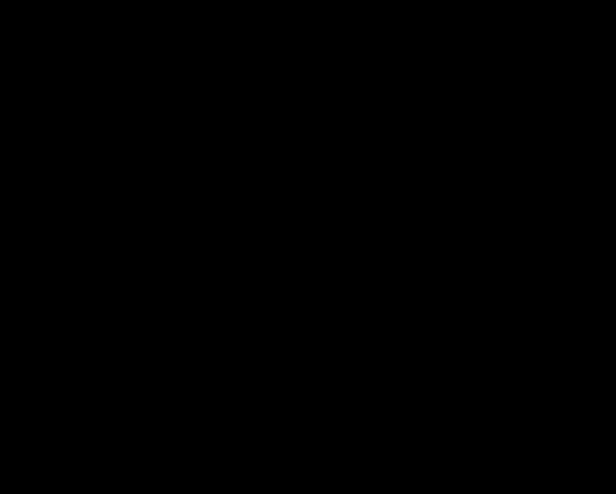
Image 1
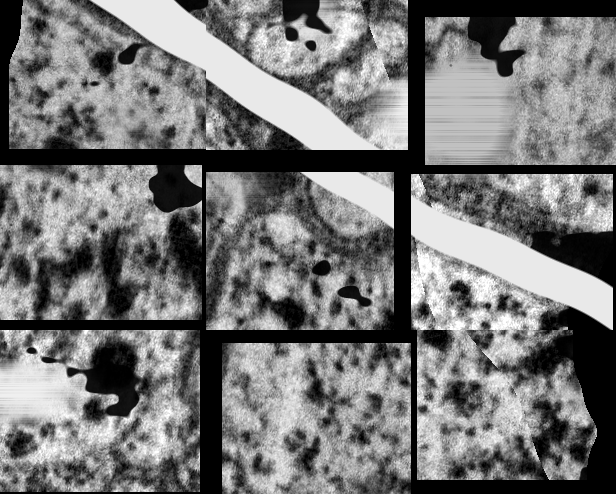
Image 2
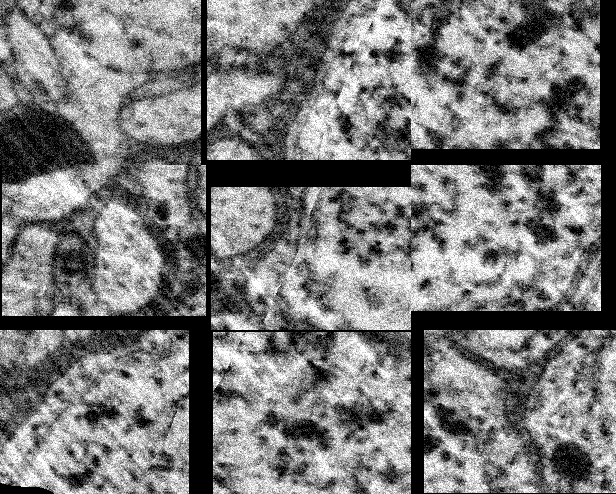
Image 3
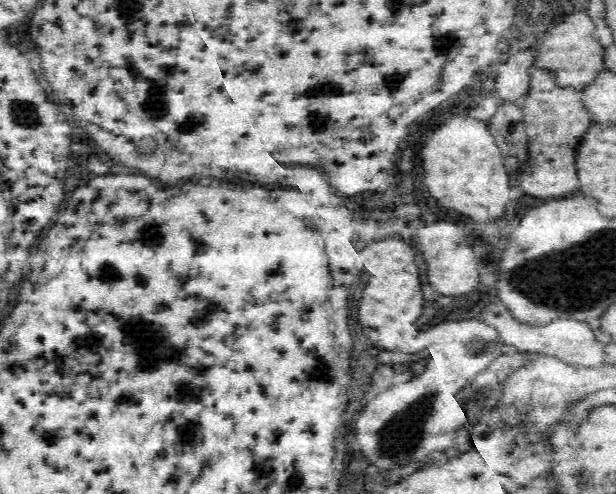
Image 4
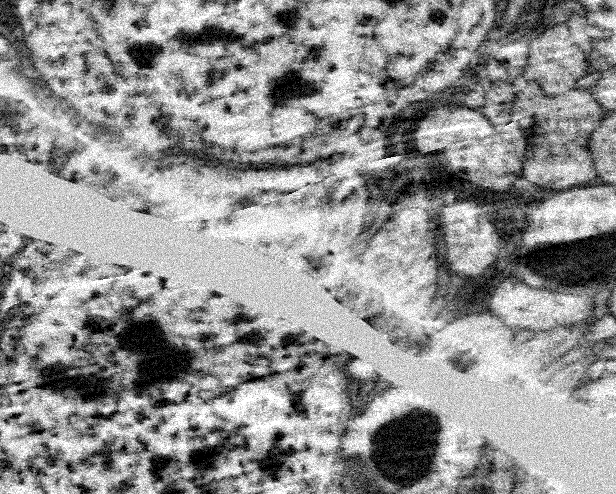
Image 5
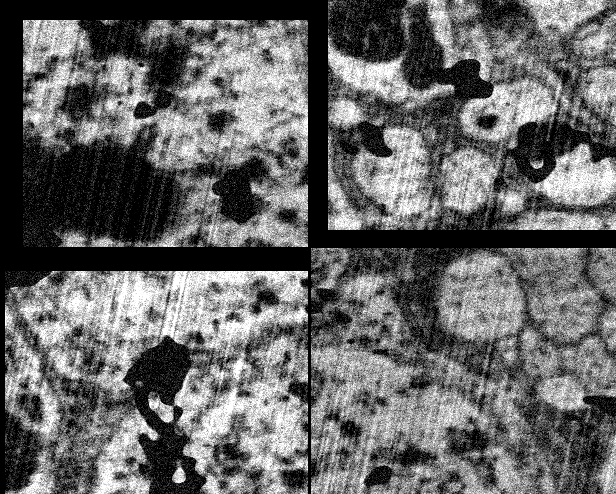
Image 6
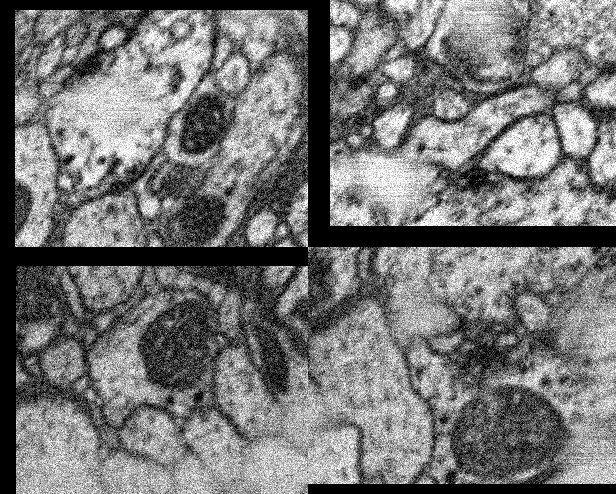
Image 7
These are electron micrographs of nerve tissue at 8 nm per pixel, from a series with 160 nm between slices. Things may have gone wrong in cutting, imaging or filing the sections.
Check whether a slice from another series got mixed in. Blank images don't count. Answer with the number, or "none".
7

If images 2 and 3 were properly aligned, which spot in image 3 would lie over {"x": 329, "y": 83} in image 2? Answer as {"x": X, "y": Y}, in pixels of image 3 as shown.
{"x": 166, "y": 231}

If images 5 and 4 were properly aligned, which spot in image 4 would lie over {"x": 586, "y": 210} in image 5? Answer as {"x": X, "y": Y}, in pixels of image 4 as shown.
{"x": 565, "y": 231}

